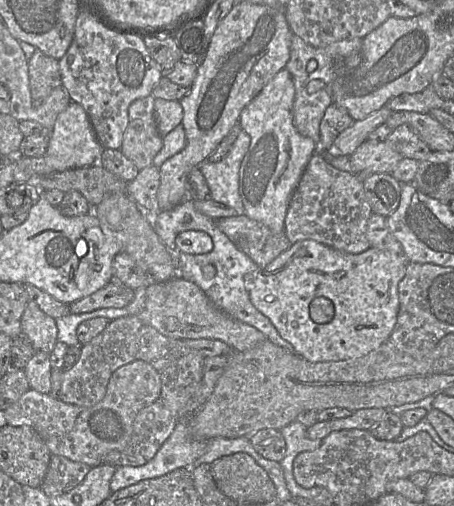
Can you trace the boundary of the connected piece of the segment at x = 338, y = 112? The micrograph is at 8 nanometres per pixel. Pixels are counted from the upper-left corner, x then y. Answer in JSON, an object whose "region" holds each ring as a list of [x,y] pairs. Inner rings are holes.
{"region":[[[331,104],[321,119],[319,140],[315,144],[314,155],[326,156],[326,151],[338,135],[353,123],[354,120],[346,109],[337,104]]]}

